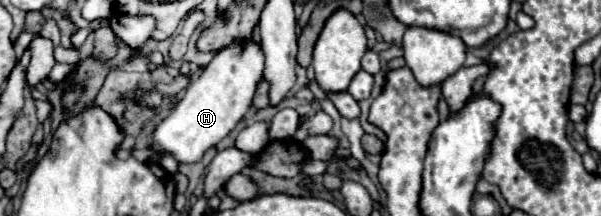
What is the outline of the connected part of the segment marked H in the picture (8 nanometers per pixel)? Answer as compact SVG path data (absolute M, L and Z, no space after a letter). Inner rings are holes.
M237 40L221 48L205 66L199 80L187 86L183 100L175 106L153 134L153 148L173 154L179 162L197 162L201 156L221 142L247 114L255 98L257 86L263 80L265 56L255 40Z

